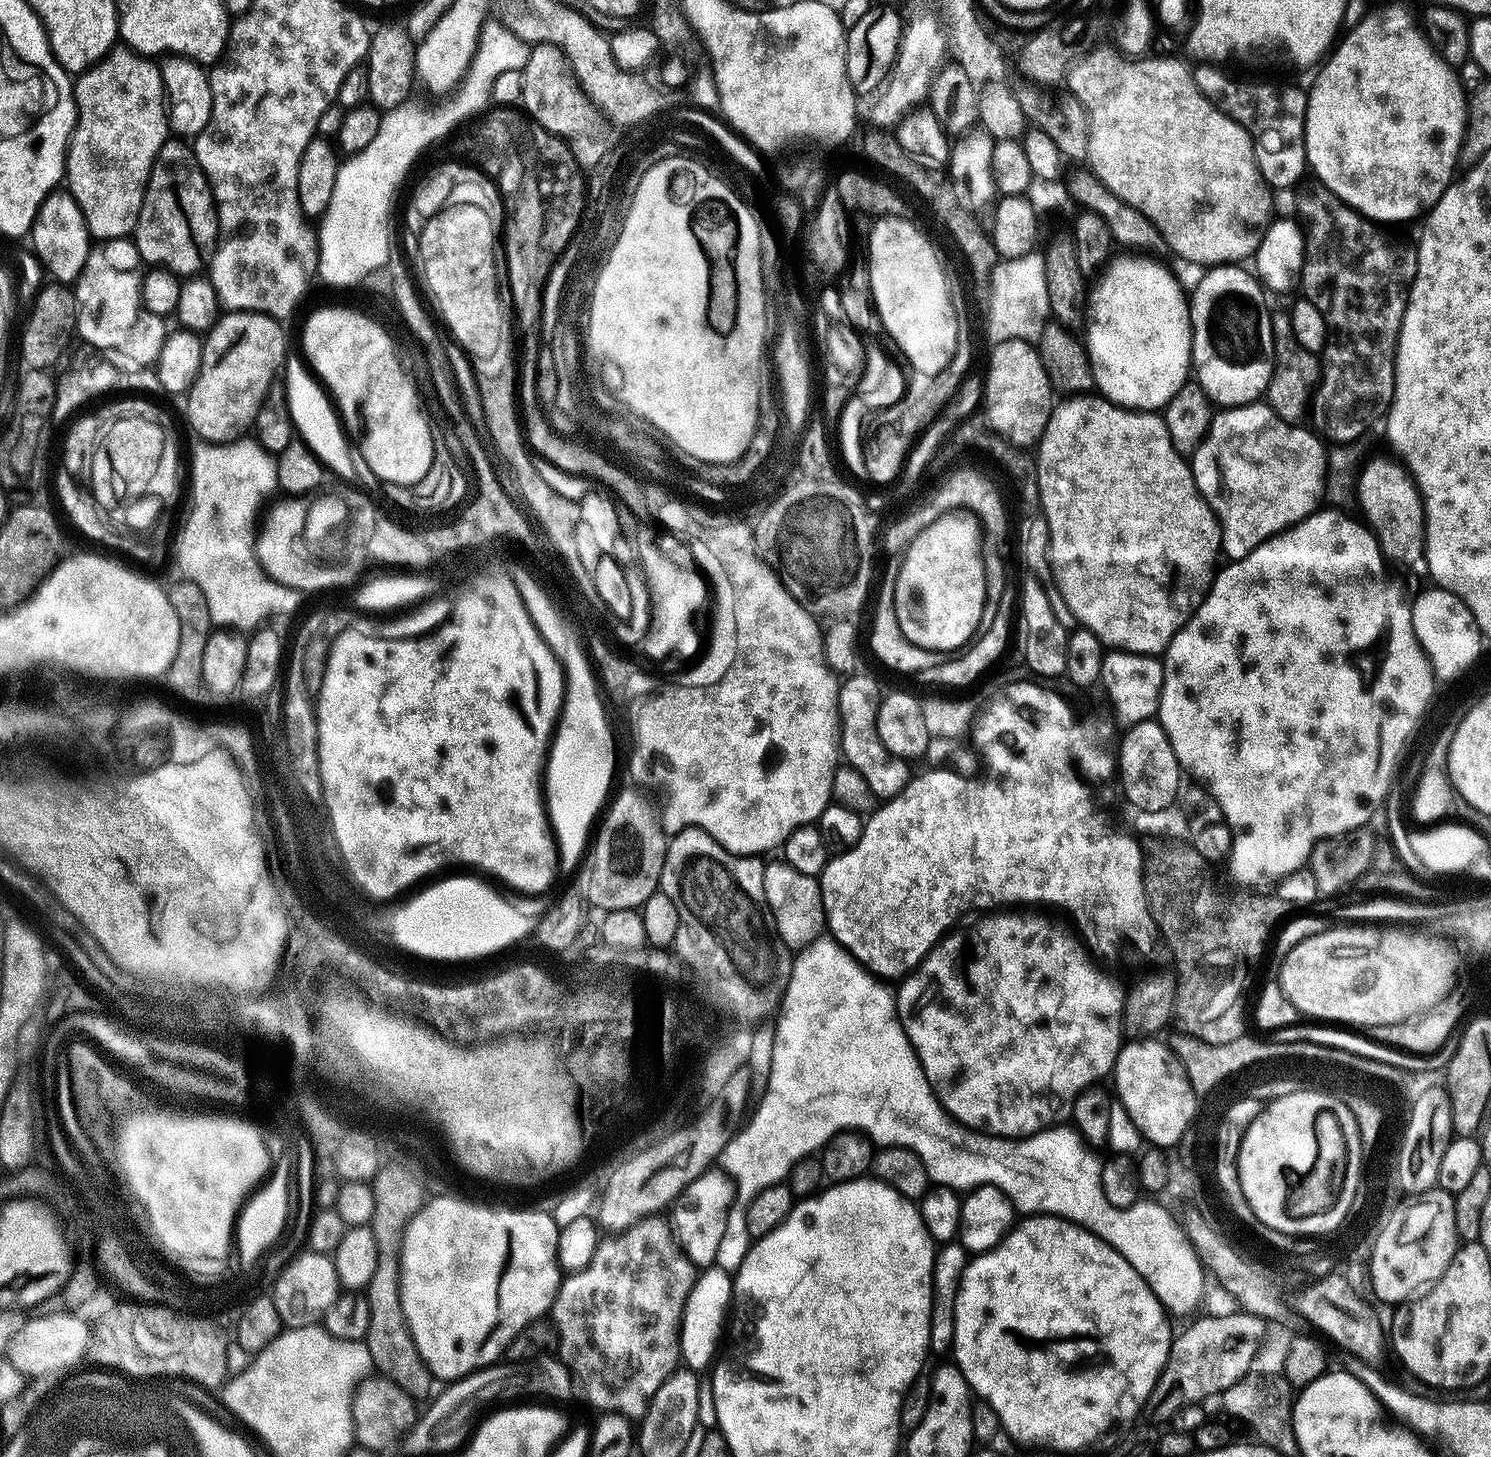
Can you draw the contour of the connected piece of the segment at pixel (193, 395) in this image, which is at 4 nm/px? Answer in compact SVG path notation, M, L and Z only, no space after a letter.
M228 310L208 329L206 335L203 337L204 353L202 354L202 362L200 363L200 373L197 374L196 381L192 383L192 387L189 388L186 393L186 399L188 399L188 420L192 423L193 430L200 435L199 439L201 441L209 444L229 444L232 440L241 439L241 437L247 433L244 431L246 431L247 428L249 431L249 429L255 425L258 410L266 398L266 390L270 390L272 383L281 375L282 369L285 367L285 359L290 352L288 340L284 337L284 327L285 325L281 323L281 321L274 319L272 316L262 314L261 312L234 312Z

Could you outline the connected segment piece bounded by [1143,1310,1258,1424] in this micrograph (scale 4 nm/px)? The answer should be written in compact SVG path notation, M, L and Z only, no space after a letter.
M1239 1310L1230 1316L1200 1316L1186 1330L1179 1331L1173 1337L1166 1366L1144 1403L1145 1418L1156 1424L1169 1423L1182 1405L1201 1403L1214 1395L1217 1397L1250 1372L1258 1349L1258 1342L1250 1334L1250 1323L1251 1316Z

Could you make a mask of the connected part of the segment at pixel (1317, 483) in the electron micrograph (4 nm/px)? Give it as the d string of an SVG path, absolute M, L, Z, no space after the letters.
M1266 402L1254 404L1243 404L1237 408L1225 408L1217 411L1212 417L1212 425L1206 434L1206 438L1198 446L1198 450L1190 457L1194 482L1202 494L1202 498L1212 507L1212 513L1218 518L1220 523L1220 543L1222 552L1229 561L1246 558L1262 542L1266 542L1272 536L1277 536L1280 532L1285 532L1287 528L1292 528L1298 522L1302 522L1310 513L1317 511L1324 500L1324 479L1328 469L1328 457L1326 455L1326 444L1323 439L1311 427L1300 424L1287 424L1279 414Z

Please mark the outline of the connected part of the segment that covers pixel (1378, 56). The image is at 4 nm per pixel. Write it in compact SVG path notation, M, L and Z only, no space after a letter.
M1384 4L1381 8L1373 7L1357 25L1347 29L1342 39L1331 49L1330 55L1319 65L1320 73L1316 76L1312 88L1307 89L1308 109L1306 110L1306 126L1304 127L1304 145L1308 155L1308 168L1317 181L1326 185L1343 204L1349 204L1360 215L1375 220L1384 226L1396 224L1399 220L1412 220L1423 217L1429 208L1434 207L1438 198L1452 184L1457 175L1460 147L1464 141L1464 129L1468 123L1468 105L1466 93L1457 69L1448 64L1433 50L1432 43L1424 35L1423 27L1400 4Z

